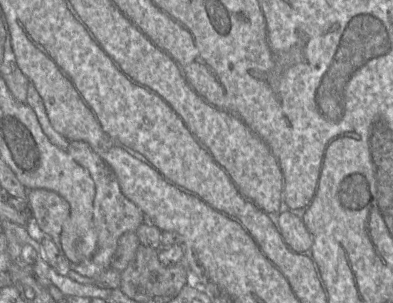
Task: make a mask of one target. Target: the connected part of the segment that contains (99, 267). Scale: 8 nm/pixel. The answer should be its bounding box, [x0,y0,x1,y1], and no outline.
[66,141,146,278]

